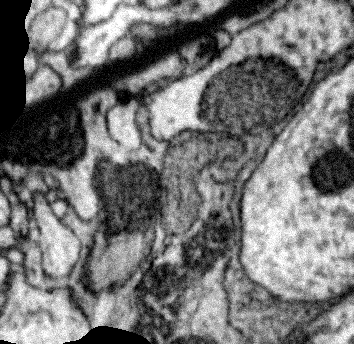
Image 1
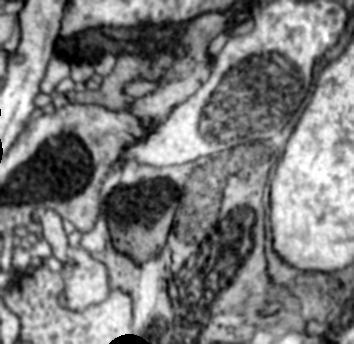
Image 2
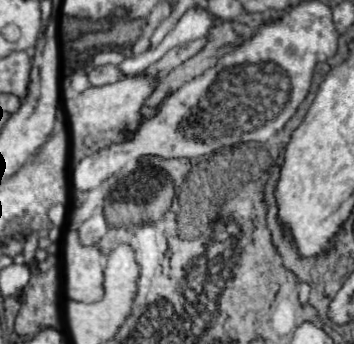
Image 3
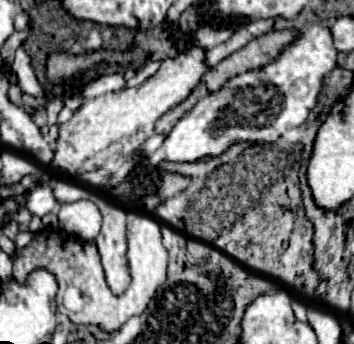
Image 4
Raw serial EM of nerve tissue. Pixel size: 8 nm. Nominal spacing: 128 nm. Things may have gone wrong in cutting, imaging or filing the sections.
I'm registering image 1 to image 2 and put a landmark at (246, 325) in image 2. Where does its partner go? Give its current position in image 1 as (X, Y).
(229, 322)

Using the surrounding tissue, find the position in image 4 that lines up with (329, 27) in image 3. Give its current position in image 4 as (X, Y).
(329, 36)

